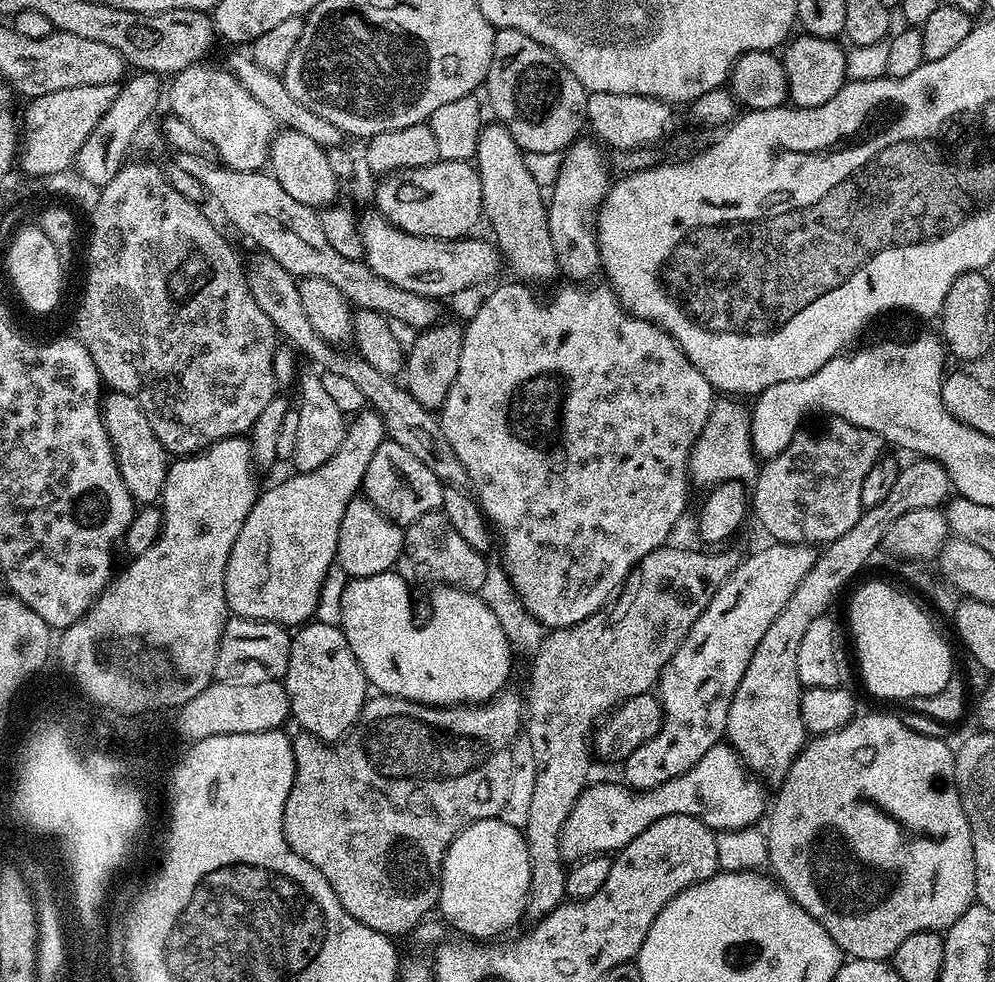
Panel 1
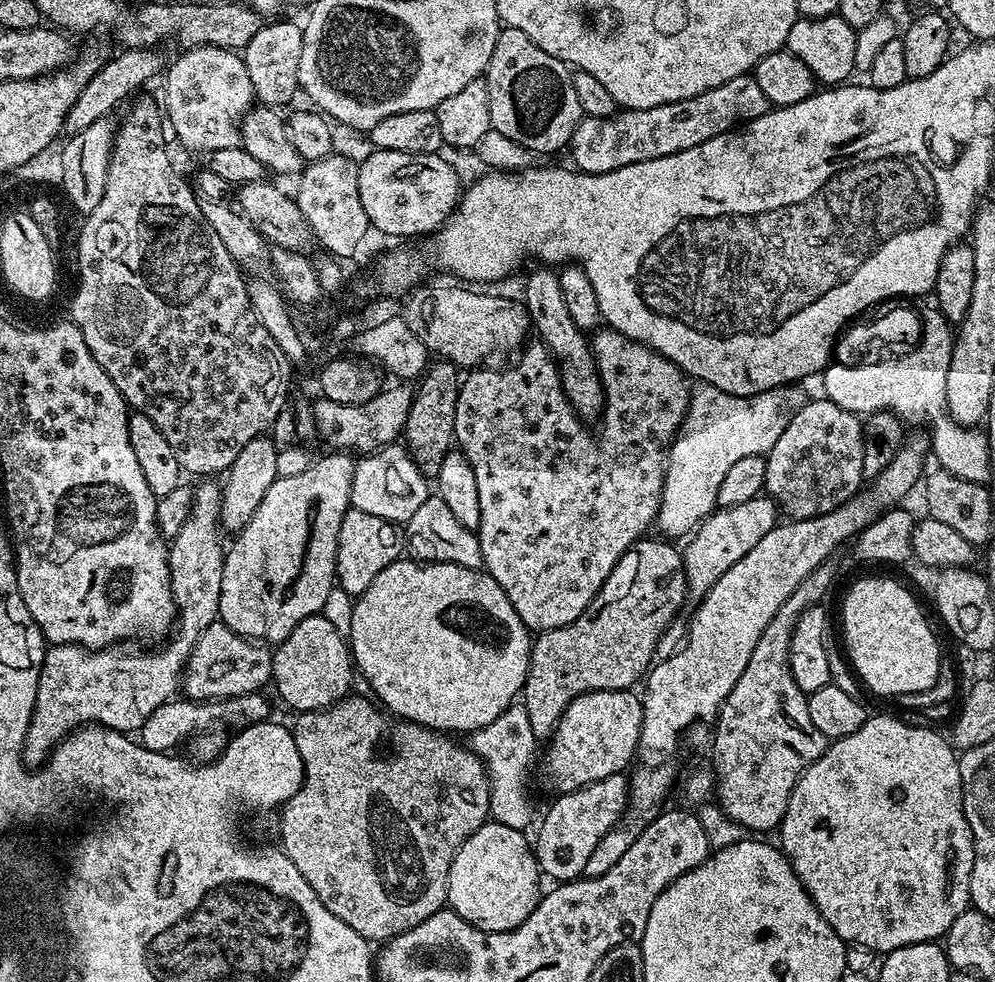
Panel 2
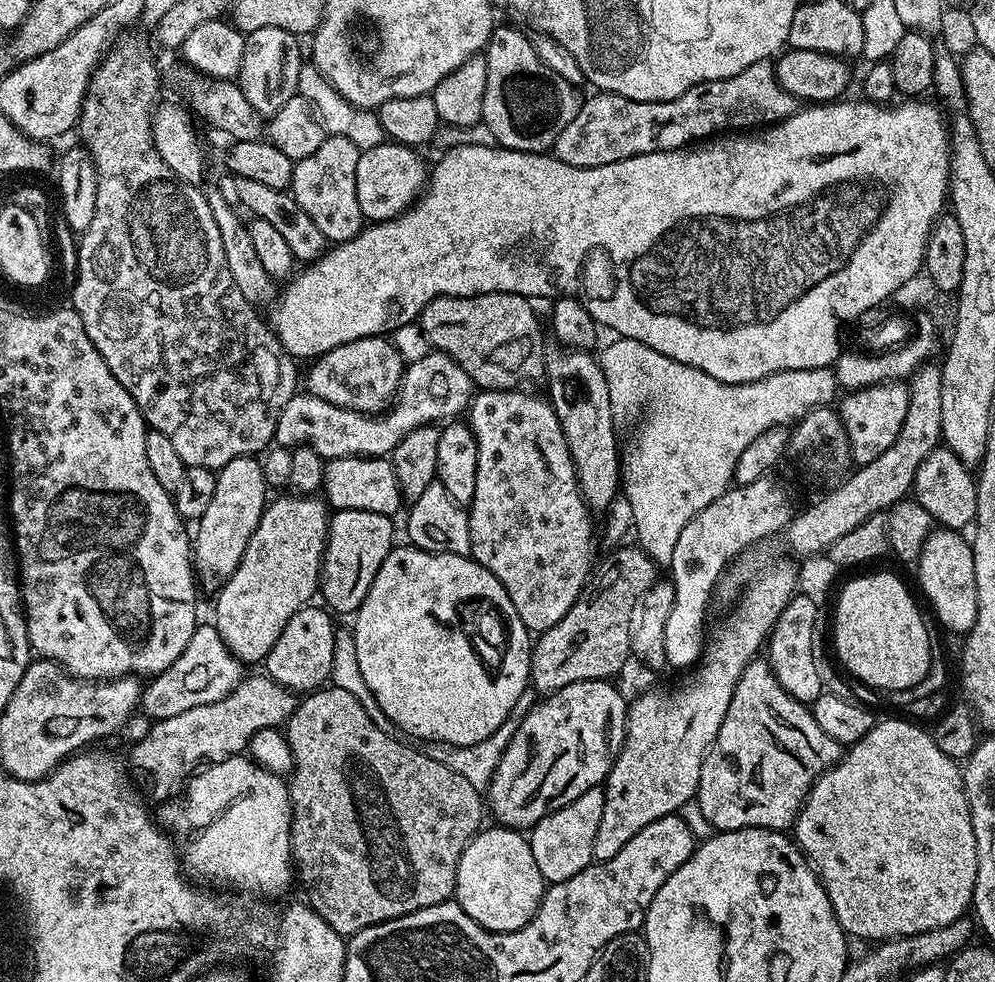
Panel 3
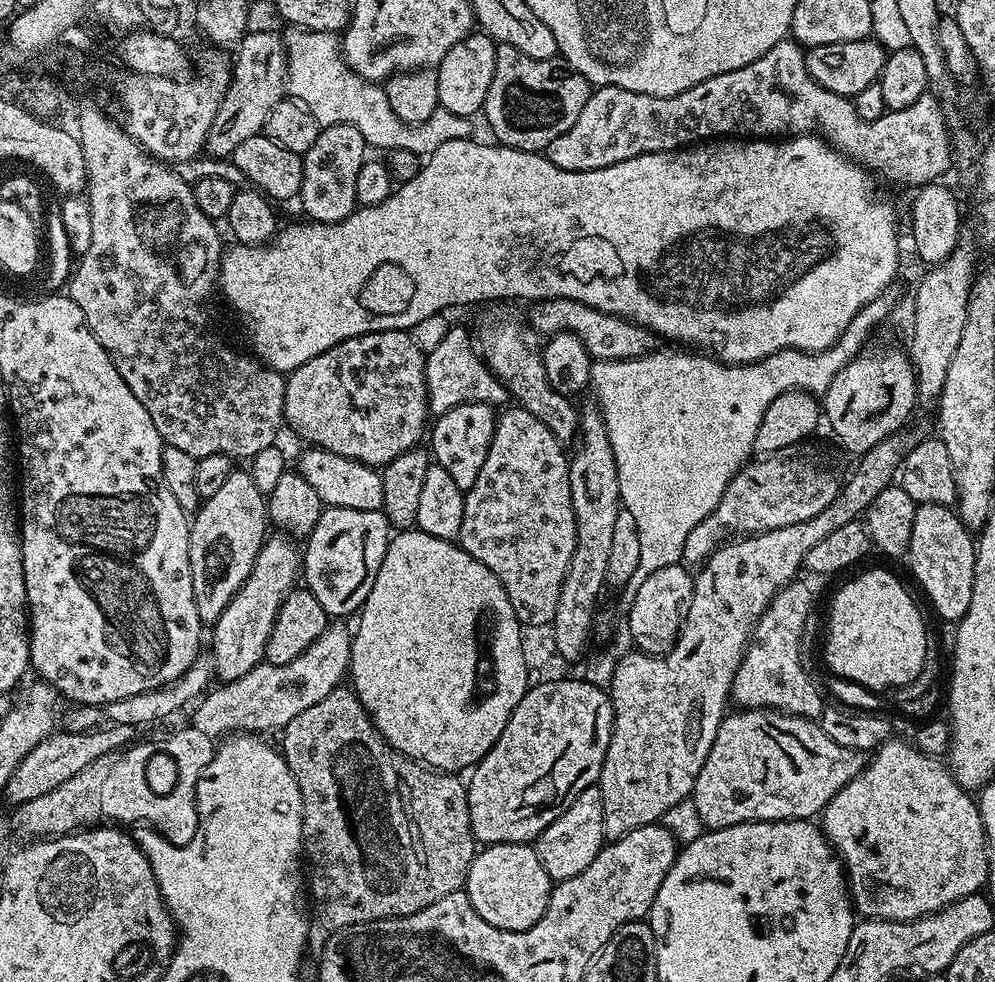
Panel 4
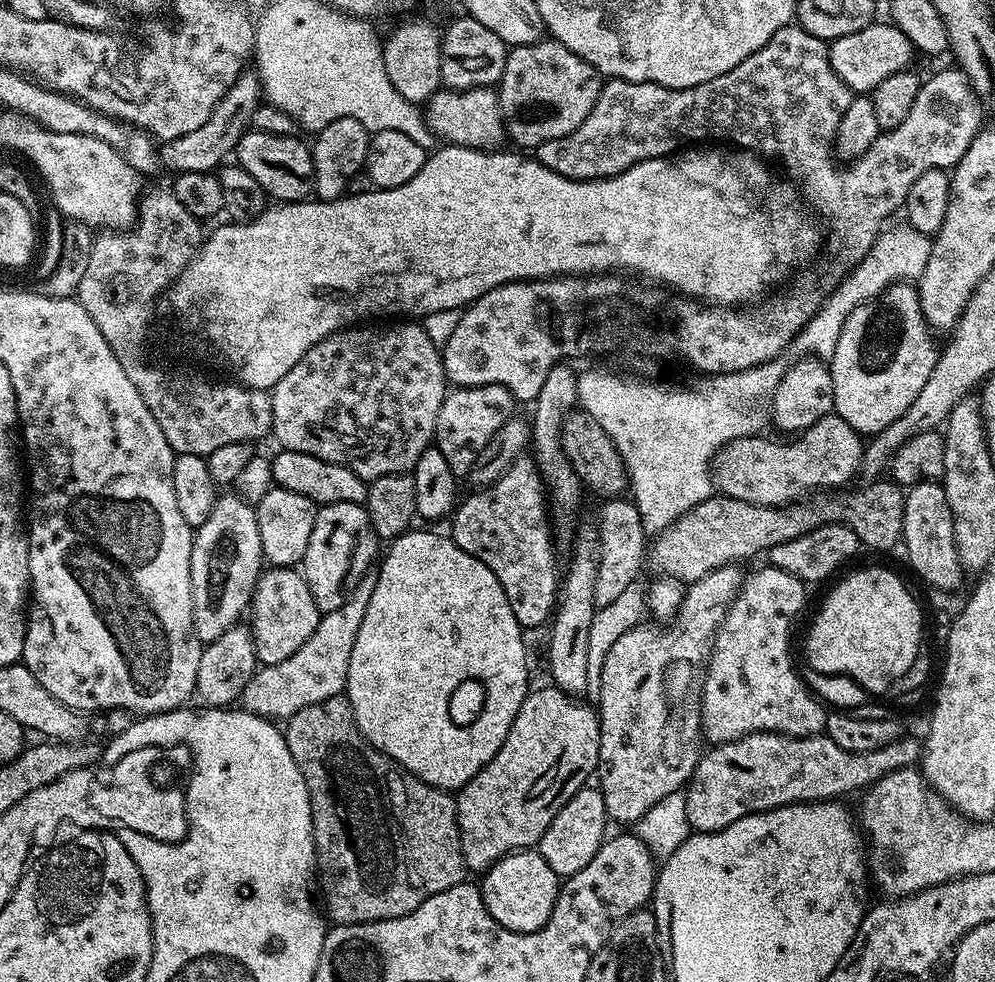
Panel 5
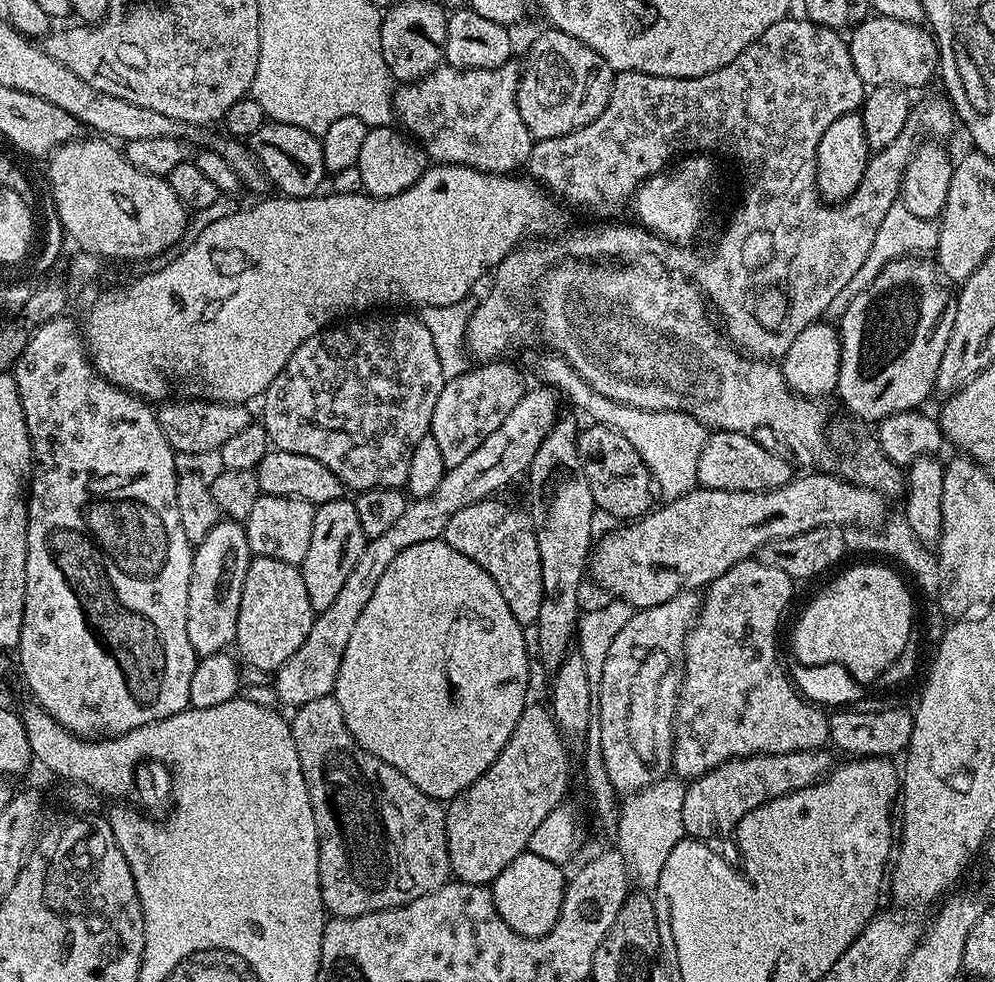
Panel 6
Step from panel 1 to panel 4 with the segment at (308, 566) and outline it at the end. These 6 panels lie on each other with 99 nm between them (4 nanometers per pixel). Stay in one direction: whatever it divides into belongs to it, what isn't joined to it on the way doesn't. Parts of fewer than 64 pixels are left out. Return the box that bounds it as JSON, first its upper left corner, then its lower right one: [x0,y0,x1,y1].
[210,534,302,681]

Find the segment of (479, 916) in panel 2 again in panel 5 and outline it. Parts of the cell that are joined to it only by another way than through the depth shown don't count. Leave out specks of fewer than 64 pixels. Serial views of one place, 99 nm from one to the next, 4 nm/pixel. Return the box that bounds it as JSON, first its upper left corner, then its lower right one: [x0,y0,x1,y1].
[482,850,561,932]

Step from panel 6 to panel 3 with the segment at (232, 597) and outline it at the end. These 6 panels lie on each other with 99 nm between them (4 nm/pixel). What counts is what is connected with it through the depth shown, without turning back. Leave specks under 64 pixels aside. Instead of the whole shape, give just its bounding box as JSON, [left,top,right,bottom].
[194,456,270,594]

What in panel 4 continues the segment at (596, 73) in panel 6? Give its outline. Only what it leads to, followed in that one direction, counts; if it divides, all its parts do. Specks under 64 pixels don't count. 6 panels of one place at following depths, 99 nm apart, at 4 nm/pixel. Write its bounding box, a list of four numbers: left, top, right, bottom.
[482,44,593,153]

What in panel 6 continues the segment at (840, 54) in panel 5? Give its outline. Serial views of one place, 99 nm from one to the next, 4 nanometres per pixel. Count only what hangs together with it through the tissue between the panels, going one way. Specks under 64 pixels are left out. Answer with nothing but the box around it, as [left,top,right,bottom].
[847,14,940,90]

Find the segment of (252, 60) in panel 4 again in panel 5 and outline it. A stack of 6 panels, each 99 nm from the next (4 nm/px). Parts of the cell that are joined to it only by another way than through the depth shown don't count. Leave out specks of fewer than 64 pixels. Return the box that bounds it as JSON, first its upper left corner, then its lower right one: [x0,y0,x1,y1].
[159,70,261,174]

